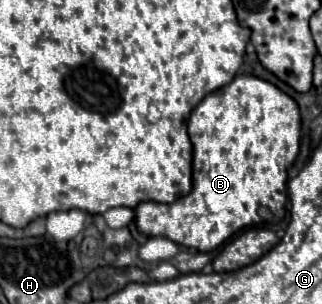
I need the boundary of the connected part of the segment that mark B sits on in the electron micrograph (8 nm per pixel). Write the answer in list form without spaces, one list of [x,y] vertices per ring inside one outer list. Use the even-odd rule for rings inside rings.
[[[237,75],[229,85],[209,93],[191,113],[187,121],[189,139],[193,143],[193,189],[187,197],[171,205],[155,201],[135,207],[135,225],[151,237],[167,237],[177,245],[211,253],[243,227],[265,223],[261,211],[269,209],[273,217],[281,217],[287,201],[287,171],[299,153],[301,115],[297,103],[275,85],[253,75]]]

